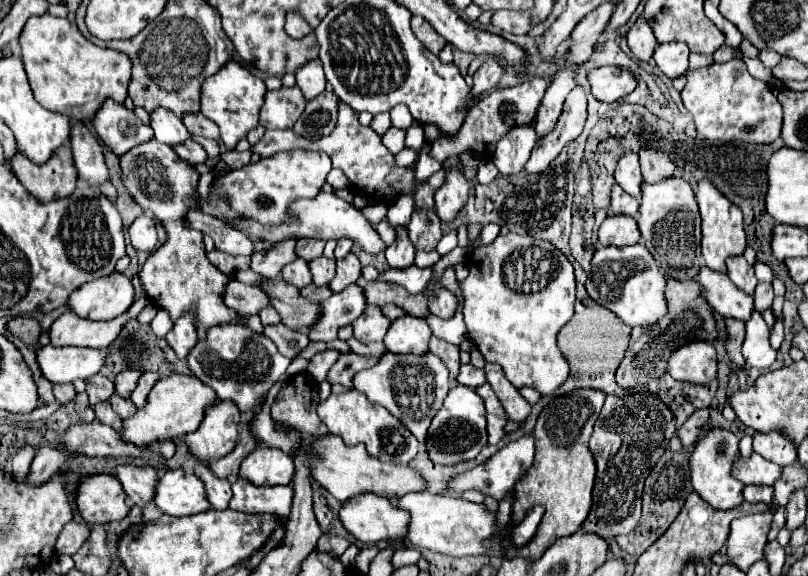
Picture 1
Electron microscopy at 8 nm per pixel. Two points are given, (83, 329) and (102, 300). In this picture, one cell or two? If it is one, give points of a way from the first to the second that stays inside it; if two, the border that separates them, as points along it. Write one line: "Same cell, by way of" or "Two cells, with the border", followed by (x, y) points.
Two cells, with the border (67, 309), (70, 309), (70, 312), (76, 313), (76, 316), (80, 318), (93, 321), (108, 321), (125, 314), (128, 308), (135, 302), (137, 296)

